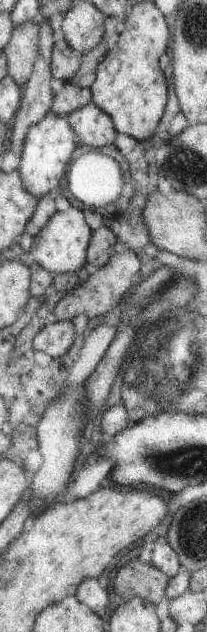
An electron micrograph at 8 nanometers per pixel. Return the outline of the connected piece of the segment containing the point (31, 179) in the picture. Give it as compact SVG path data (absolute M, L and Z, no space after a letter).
M48 111L37 123L28 130L23 140L19 156L19 165L16 172L20 175L23 189L34 195L38 200L33 215L27 220L23 231L17 236L16 244L25 252L28 251L33 237L41 231L41 228L49 221L49 218L57 211L55 201L59 195L59 178L65 171L65 165L69 163L71 152L77 146L73 130L67 123L66 116L53 115Z

